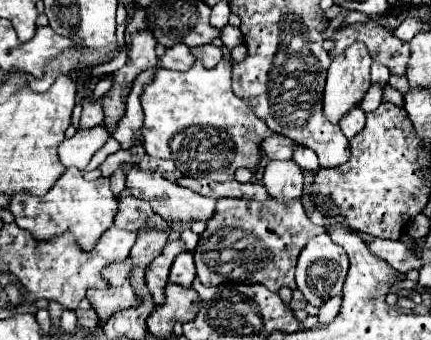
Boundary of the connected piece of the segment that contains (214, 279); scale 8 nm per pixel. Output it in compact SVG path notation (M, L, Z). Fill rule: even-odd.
M220 198L212 220L206 224L194 248L198 280L204 286L218 286L230 280L244 284L260 282L272 292L278 292L280 286L290 286L294 290L296 258L306 242L322 232L322 226L310 222L300 200L290 200L288 204L270 200L260 204L244 198Z

